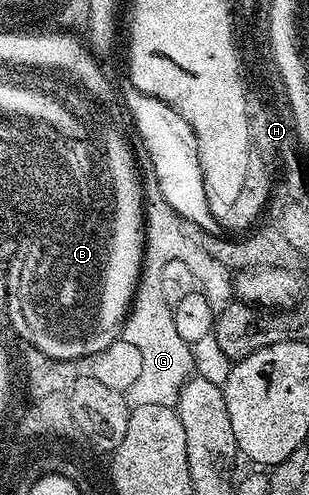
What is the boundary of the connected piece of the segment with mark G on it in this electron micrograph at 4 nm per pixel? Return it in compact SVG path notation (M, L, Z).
M146 167L141 170L140 184L144 202L144 256L141 258L141 273L132 304L121 324L120 337L140 349L141 372L136 383L126 389L124 396L131 406L174 407L177 406L183 383L190 380L195 370L191 342L176 335L173 308L160 291L160 271L172 259L184 254L182 232L178 228L178 221L182 217L172 211L168 199L164 199L153 169Z

